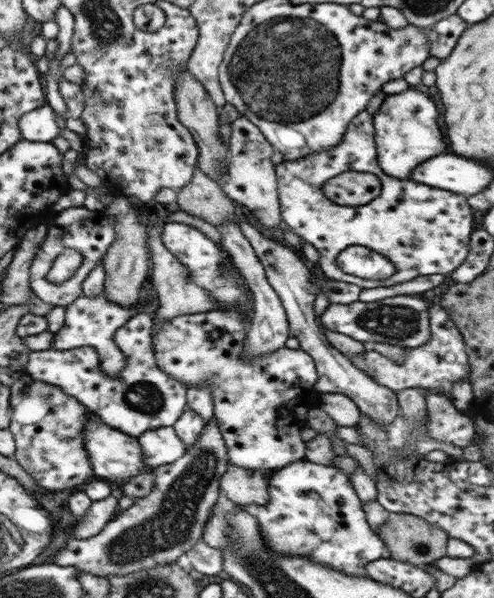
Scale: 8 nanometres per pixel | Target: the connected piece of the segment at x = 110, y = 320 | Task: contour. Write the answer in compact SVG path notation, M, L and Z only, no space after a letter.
M150 278L144 282L142 289L144 293L141 295L141 302L133 308L118 306L116 303L110 302L105 291L98 296L90 298L87 298L86 295L82 293L73 303L65 307L64 324L63 327L54 334L55 343L53 349L65 351L83 346L94 347L100 359L102 379L118 381L118 373L124 368L126 360L123 358L122 351L115 345L115 332L132 318L133 313L135 313L139 307L143 309L143 306L147 303L151 303L157 295Z

